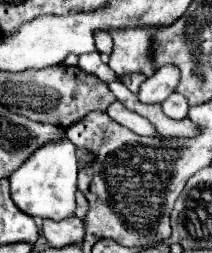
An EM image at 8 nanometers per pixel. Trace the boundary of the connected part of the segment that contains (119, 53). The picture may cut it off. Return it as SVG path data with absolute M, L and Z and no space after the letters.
M130 28L128 32L112 32L114 52L110 56L110 68L117 76L130 72L152 74L152 56L150 56L150 36L156 28Z

